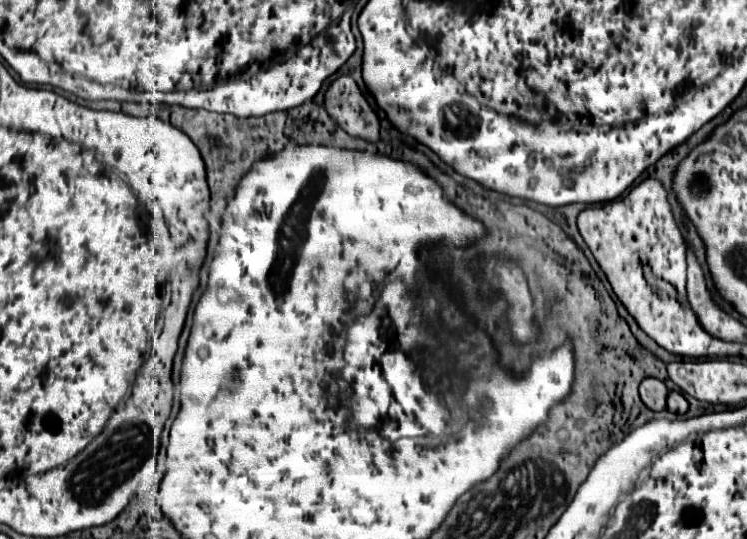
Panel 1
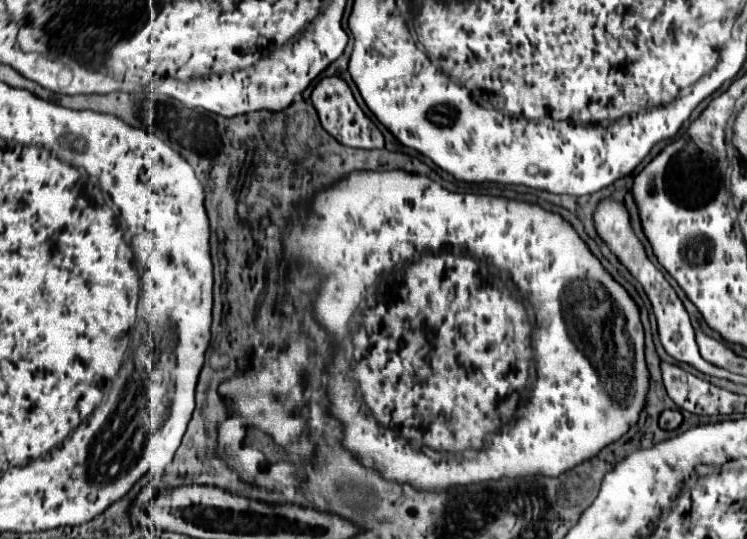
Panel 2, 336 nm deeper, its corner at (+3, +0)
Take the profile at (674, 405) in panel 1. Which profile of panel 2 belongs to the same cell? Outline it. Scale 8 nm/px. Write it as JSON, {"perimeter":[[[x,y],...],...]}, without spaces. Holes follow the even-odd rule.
{"perimeter":[[[664,410],[660,414],[660,428],[664,428],[664,430],[674,430],[680,426],[680,422],[682,422],[680,410]]]}

